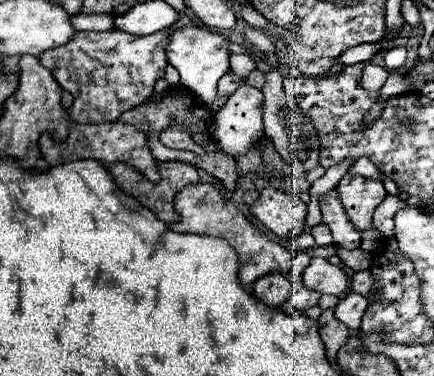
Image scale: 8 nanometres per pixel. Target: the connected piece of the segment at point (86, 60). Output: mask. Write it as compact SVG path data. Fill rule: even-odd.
M108 31L108 33L76 33L70 43L56 47L52 51L44 51L40 55L40 63L48 67L54 75L54 79L60 83L62 89L70 91L74 97L74 103L70 107L70 117L82 124L98 124L104 121L116 121L124 111L138 107L148 99L154 91L156 79L164 77L166 69L166 53L164 47L168 47L172 31L158 31L146 37L136 37L130 33L120 31Z

